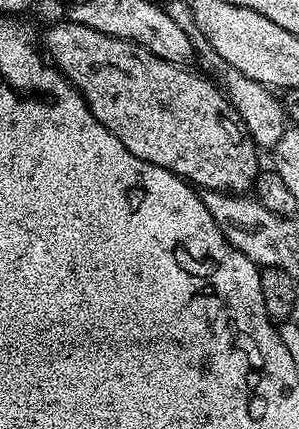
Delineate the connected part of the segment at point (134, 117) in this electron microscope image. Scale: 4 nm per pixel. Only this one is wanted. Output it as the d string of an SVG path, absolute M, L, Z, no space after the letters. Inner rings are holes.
M63 19L63 21L58 21L55 25L47 27L46 37L44 33L44 49L54 68L60 70L78 88L78 92L82 94L82 97L88 103L92 115L96 115L99 123L104 127L108 127L108 131L112 131L112 135L116 135L116 139L120 139L120 143L124 143L124 147L128 147L128 151L132 151L132 155L136 155L136 159L156 163L156 167L164 167L168 171L172 171L177 177L190 182L191 185L202 191L221 190L229 194L246 195L253 190L254 180L258 178L260 172L260 166L258 166L260 149L254 144L249 131L243 125L241 118L238 117L237 111L230 105L226 94L211 78L210 82L208 78L193 73L190 67L168 63L164 59L160 59L160 55L152 55L152 51L148 51L128 39L116 39L112 35L104 35L104 31L92 31L92 27L84 27L80 23L69 19Z

